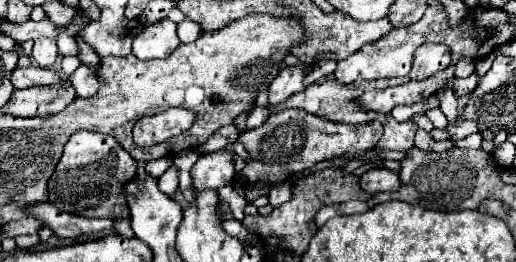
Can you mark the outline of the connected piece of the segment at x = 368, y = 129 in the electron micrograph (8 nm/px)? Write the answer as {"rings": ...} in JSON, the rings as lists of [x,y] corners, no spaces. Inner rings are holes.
{"rings":[[[285,109],[271,115],[261,127],[239,135],[239,141],[251,153],[251,161],[245,165],[243,177],[249,179],[249,183],[265,183],[265,185],[285,181],[295,173],[313,167],[319,161],[333,159],[349,151],[367,151],[377,145],[381,135],[383,125],[379,121],[363,125],[347,125],[305,113],[303,109]]]}

